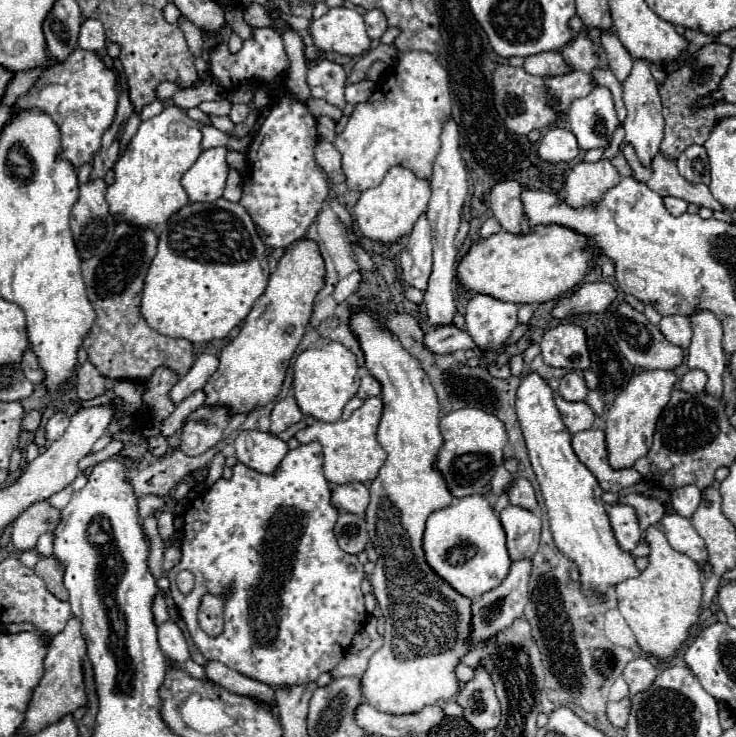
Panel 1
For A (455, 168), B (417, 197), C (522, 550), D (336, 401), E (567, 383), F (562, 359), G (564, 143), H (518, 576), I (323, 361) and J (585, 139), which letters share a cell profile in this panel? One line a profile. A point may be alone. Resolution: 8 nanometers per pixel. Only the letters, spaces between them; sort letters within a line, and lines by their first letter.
A
B
C
D I
E
F
G
H
J

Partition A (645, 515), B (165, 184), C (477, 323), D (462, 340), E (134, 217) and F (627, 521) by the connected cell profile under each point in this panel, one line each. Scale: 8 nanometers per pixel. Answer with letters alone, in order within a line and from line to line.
A
B E
C
D
F

